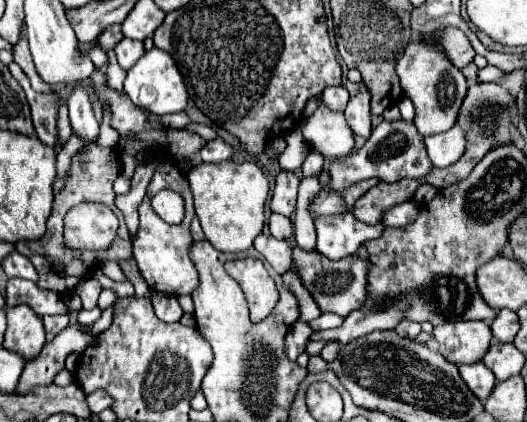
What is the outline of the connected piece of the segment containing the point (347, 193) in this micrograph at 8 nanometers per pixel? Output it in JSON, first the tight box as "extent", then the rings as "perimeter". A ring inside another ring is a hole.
{"extent":[342,178,379,210],"perimeter":[[[371,178],[351,185],[347,189],[345,189],[342,195],[349,210],[353,209],[355,201],[357,201],[359,197],[364,195],[371,187],[375,186],[377,183],[379,183],[378,179]]]}

